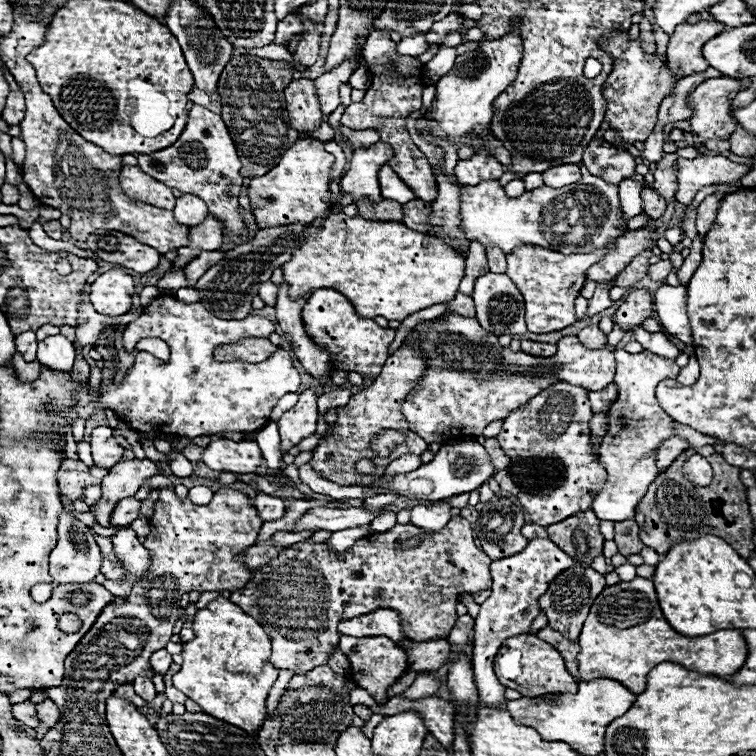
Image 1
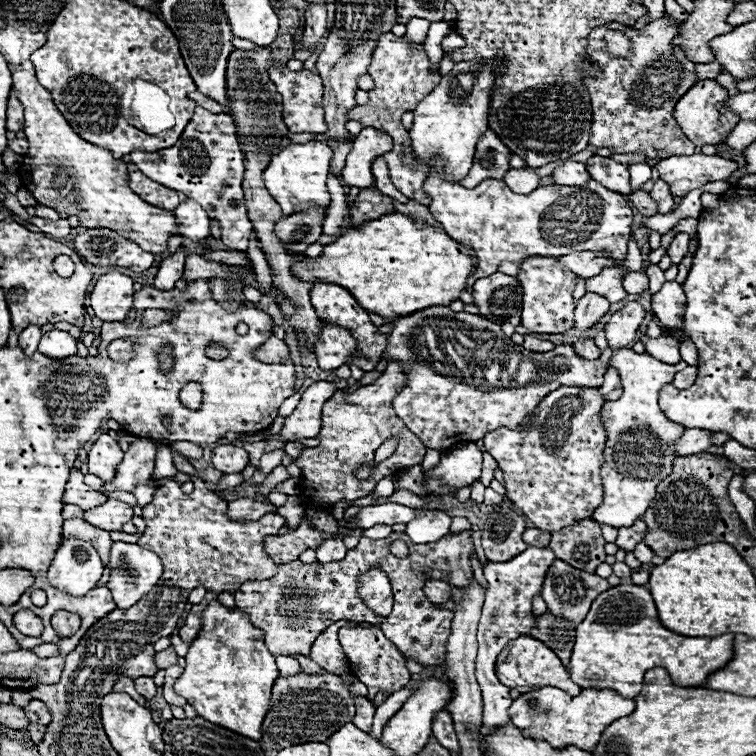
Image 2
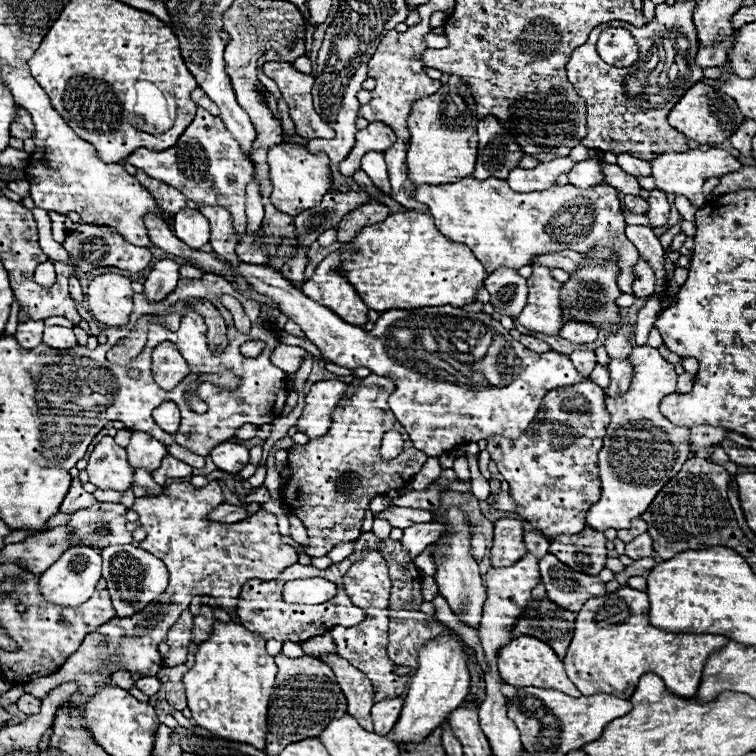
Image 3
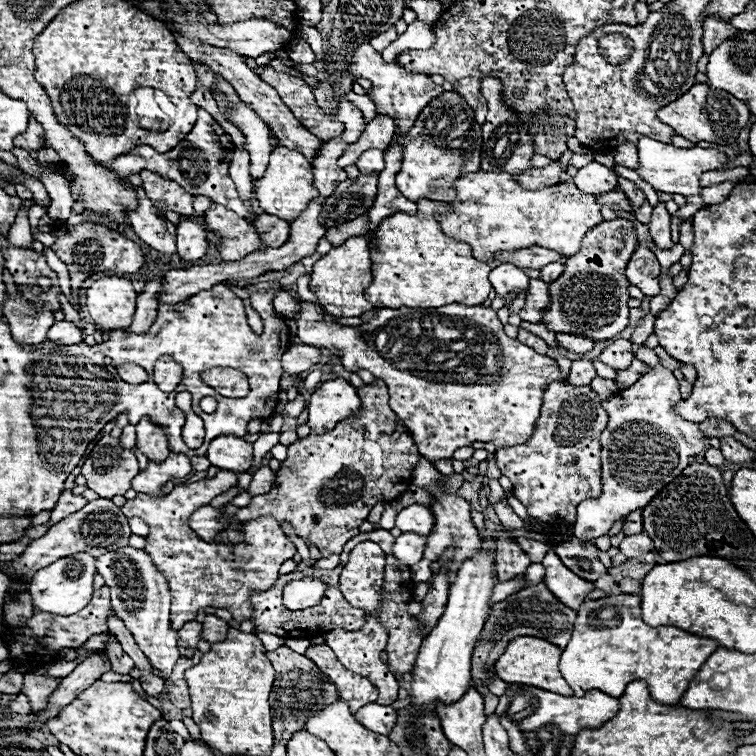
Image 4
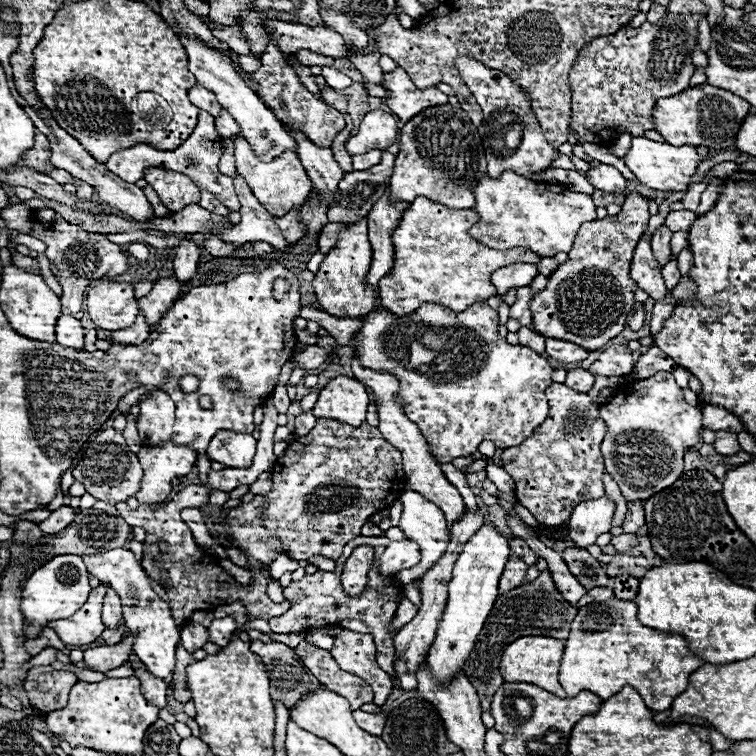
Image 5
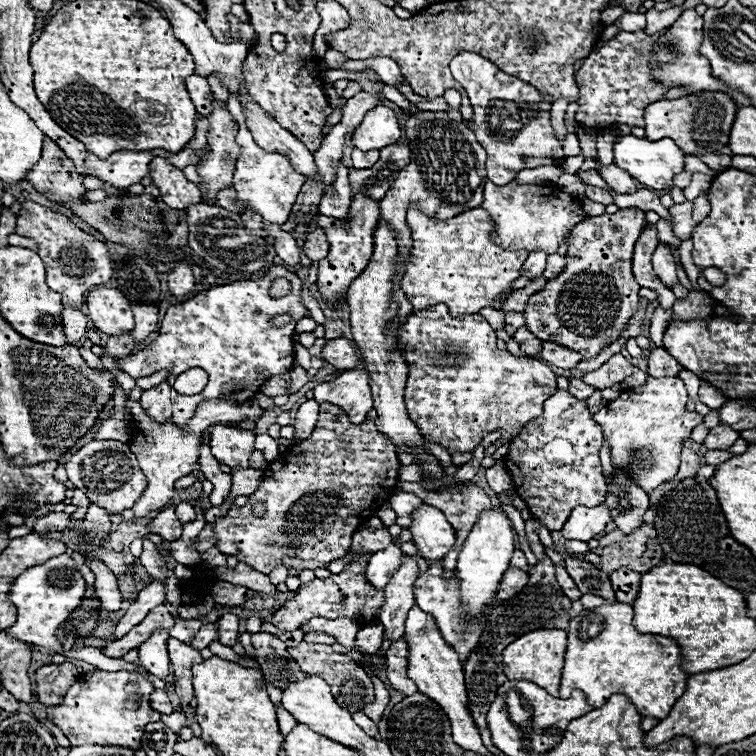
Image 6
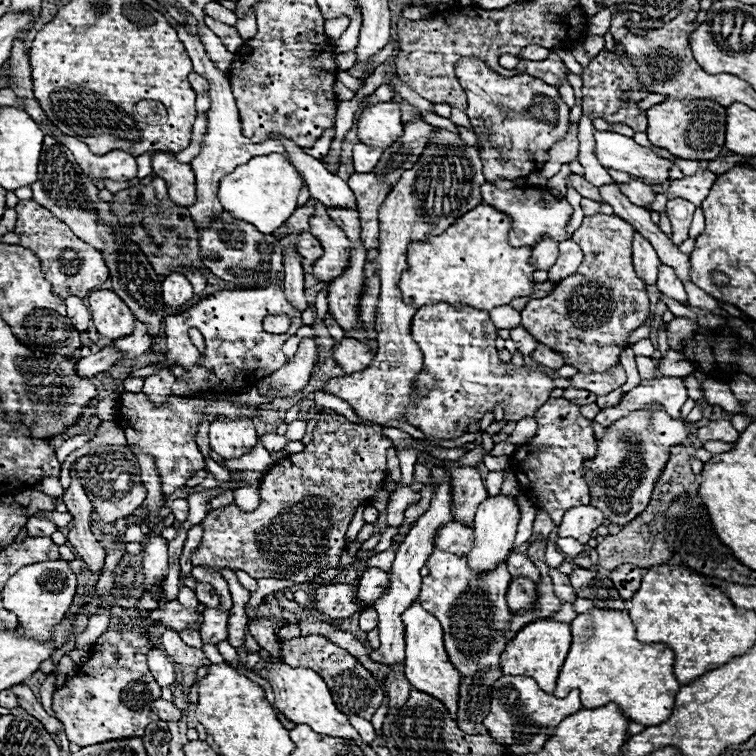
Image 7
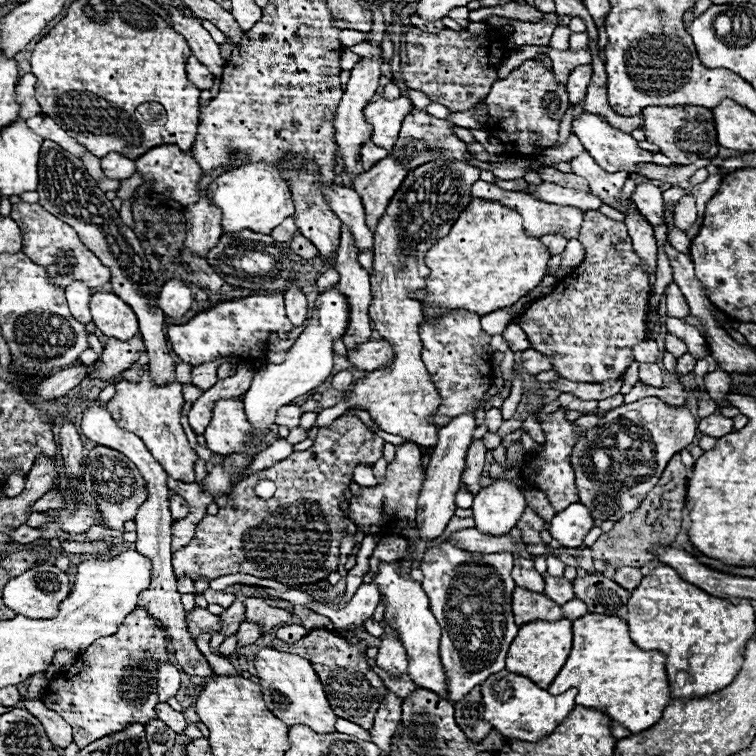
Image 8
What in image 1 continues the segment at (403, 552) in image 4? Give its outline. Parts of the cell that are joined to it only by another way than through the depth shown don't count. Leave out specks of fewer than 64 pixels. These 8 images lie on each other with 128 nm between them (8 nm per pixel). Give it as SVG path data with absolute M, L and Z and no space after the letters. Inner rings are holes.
M432 502L432 504L420 504L414 506L410 512L410 524L418 526L422 532L434 534L442 530L450 520L450 504L448 502Z

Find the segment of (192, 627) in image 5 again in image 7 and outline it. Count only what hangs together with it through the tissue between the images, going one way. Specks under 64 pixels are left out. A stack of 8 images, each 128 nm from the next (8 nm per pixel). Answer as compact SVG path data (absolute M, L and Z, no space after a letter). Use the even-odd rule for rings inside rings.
M204 610L204 624L200 628L204 644L218 644L228 638L228 610Z

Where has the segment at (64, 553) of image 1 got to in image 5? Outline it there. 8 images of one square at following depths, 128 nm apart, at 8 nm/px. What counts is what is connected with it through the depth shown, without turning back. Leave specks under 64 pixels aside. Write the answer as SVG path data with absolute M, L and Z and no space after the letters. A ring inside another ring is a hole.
M62 554L62 556L48 560L44 566L40 566L32 572L32 576L28 578L28 582L22 590L20 612L28 624L46 628L48 622L52 622L52 620L72 616L86 602L90 590L92 588L88 584L88 570L86 570L82 558L76 554Z

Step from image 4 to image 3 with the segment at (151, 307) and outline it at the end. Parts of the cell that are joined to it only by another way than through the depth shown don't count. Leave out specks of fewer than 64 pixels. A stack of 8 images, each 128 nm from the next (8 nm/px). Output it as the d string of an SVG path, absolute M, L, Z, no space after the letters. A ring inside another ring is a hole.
M160 260L144 282L144 296L148 302L162 302L178 284L178 268L174 260Z

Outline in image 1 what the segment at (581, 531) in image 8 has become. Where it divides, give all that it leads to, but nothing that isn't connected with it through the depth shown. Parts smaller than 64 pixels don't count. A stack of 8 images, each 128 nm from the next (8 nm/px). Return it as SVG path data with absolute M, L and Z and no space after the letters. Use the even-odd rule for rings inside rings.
M614 350L618 400L608 410L608 432L600 442L600 462L608 472L606 484L594 498L592 510L600 520L624 522L634 518L636 506L646 494L648 486L662 472L656 466L656 448L660 442L674 436L674 420L658 406L654 388L666 378L676 378L680 368L672 360L664 360L650 352L628 354L626 350Z

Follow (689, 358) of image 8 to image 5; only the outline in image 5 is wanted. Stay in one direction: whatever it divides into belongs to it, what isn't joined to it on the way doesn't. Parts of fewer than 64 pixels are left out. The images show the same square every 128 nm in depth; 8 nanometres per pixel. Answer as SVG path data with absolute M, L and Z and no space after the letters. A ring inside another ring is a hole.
M652 346L646 354L642 354L634 366L634 374L638 380L658 372L674 372L674 370L676 370L676 364L658 346Z

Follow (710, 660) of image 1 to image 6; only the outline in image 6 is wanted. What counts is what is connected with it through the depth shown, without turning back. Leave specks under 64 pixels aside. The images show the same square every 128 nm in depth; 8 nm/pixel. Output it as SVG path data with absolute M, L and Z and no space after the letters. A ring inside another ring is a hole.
M606 602L598 608L584 610L580 616L570 620L568 626L568 648L566 662L562 670L560 682L560 698L568 698L572 690L582 690L586 694L586 702L592 708L604 706L604 700L612 694L624 694L636 706L636 710L646 718L666 718L670 708L686 690L688 676L680 670L680 652L678 644L672 638L640 634L632 624L632 606L620 602Z

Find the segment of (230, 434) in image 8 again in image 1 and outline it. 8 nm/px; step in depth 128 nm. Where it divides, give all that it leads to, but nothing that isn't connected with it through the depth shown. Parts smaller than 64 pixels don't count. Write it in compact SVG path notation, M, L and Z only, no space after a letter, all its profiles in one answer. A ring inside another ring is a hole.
M216 440L210 442L202 454L202 462L218 472L234 472L234 474L248 474L256 472L262 462L260 448L254 440Z

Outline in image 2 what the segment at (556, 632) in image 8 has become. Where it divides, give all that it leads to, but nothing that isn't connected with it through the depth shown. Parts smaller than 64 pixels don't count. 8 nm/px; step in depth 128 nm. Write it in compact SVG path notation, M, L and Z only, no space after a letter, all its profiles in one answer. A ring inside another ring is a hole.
M520 636L520 638L508 642L508 646L500 652L500 658L496 662L496 674L498 674L500 682L504 682L504 686L508 686L508 688L530 690L534 686L556 686L568 694L582 692L582 688L570 680L568 670L560 662L560 658L546 644L542 644L540 640L536 640L532 636Z

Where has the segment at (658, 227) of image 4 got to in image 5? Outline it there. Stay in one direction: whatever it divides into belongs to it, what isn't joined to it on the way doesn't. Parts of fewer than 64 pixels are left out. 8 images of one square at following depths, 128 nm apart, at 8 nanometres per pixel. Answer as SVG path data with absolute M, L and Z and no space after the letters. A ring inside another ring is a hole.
M666 226L656 230L652 238L652 252L660 266L666 266L670 262L670 238L672 238L672 232Z

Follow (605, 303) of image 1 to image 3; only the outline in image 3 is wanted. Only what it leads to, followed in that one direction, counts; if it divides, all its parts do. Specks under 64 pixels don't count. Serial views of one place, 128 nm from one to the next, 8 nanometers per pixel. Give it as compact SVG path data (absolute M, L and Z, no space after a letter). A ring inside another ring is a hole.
M564 322L558 336L566 338L568 342L574 342L574 344L590 344L596 340L598 330L594 326L584 326L582 322Z

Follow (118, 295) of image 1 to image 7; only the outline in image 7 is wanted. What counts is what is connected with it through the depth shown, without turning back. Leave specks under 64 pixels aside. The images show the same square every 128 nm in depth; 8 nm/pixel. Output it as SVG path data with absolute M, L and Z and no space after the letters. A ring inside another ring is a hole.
M94 290L88 296L88 306L92 312L94 328L102 336L116 340L132 334L136 318L112 290Z

